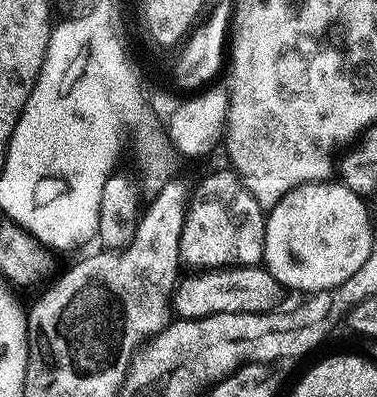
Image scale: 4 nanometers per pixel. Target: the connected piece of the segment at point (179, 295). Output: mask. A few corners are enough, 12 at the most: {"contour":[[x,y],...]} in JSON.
{"contour":[[263,265],[184,274],[180,319],[276,310],[285,295]]}

